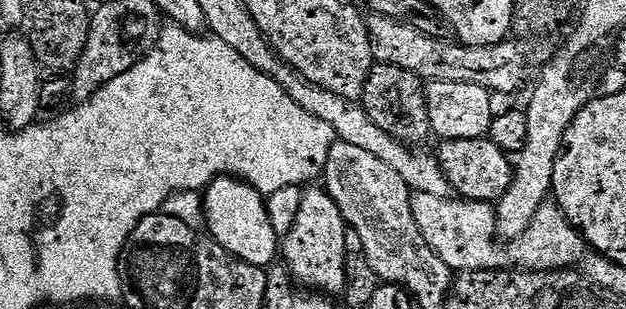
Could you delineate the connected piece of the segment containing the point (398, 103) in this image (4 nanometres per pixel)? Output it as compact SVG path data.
M388 64L373 66L364 86L362 106L379 127L386 129L402 143L424 145L432 135L426 83L413 71L391 67Z

